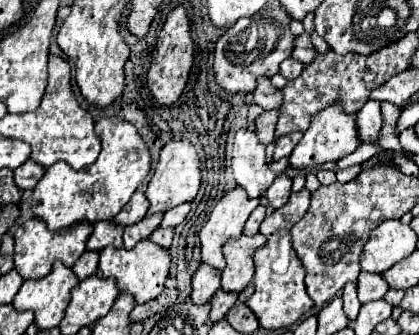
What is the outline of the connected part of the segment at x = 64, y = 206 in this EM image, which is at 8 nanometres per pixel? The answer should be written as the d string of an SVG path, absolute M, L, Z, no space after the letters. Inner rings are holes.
M102 118L96 124L102 140L98 160L82 170L72 170L64 161L46 168L32 194L32 212L42 218L50 230L62 230L76 222L100 222L114 218L130 200L138 184L150 172L150 152L136 126L120 118Z

